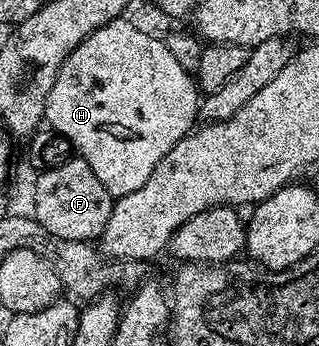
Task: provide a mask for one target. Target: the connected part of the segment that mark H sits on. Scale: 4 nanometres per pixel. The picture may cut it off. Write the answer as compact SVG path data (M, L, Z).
M118 18L107 22L107 26L99 26L99 30L92 32L65 57L51 86L51 94L47 94L44 114L48 127L71 142L74 153L95 170L95 178L103 182L114 198L139 190L139 186L151 178L151 170L159 166L161 159L184 136L194 131L199 120L196 79L179 65L164 39L156 40L151 33L125 19Z

